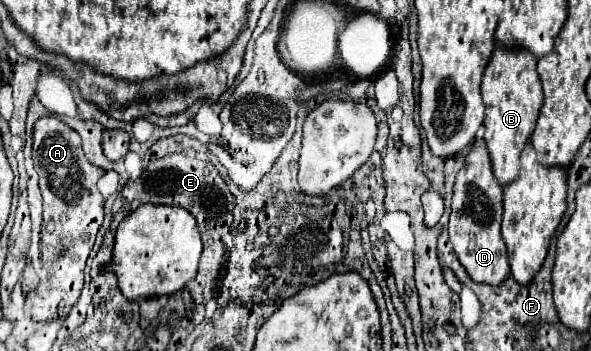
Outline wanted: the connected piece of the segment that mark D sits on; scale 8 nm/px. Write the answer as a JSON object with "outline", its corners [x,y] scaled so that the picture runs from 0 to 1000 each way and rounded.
{"outline":[[[805,402],[785,476],[778,481],[768,521],[768,567],[761,607],[761,687],[768,698],[775,744],[805,806],[849,812],[863,783],[856,698],[846,670],[849,635],[849,533],[843,527],[819,402]]]}

